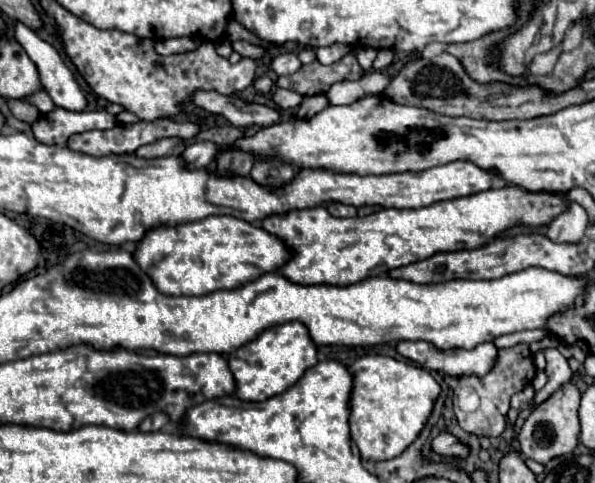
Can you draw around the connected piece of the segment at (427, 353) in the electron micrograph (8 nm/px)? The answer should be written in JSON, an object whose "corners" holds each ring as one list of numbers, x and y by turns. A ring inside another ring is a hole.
{"corners":[[397,342,397,352,429,370,437,370,441,374,449,376,463,376,463,374,475,374,485,376,497,356,497,348,491,342,483,342,475,346,473,350,439,350,431,342]]}

